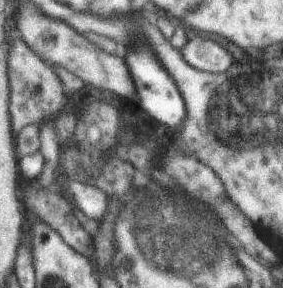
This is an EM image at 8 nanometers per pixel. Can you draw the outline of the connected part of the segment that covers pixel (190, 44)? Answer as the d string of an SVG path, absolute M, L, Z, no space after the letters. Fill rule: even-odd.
M200 35L186 41L180 52L184 56L185 62L198 70L222 74L226 70L232 69L230 53L218 43L208 38L203 39Z

